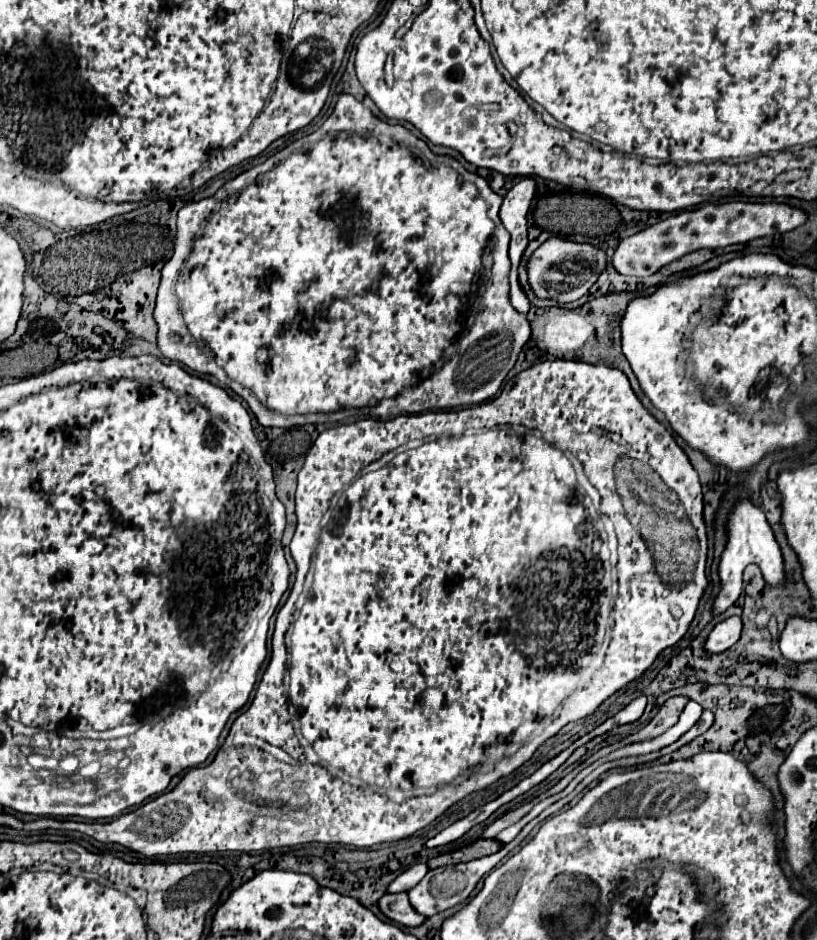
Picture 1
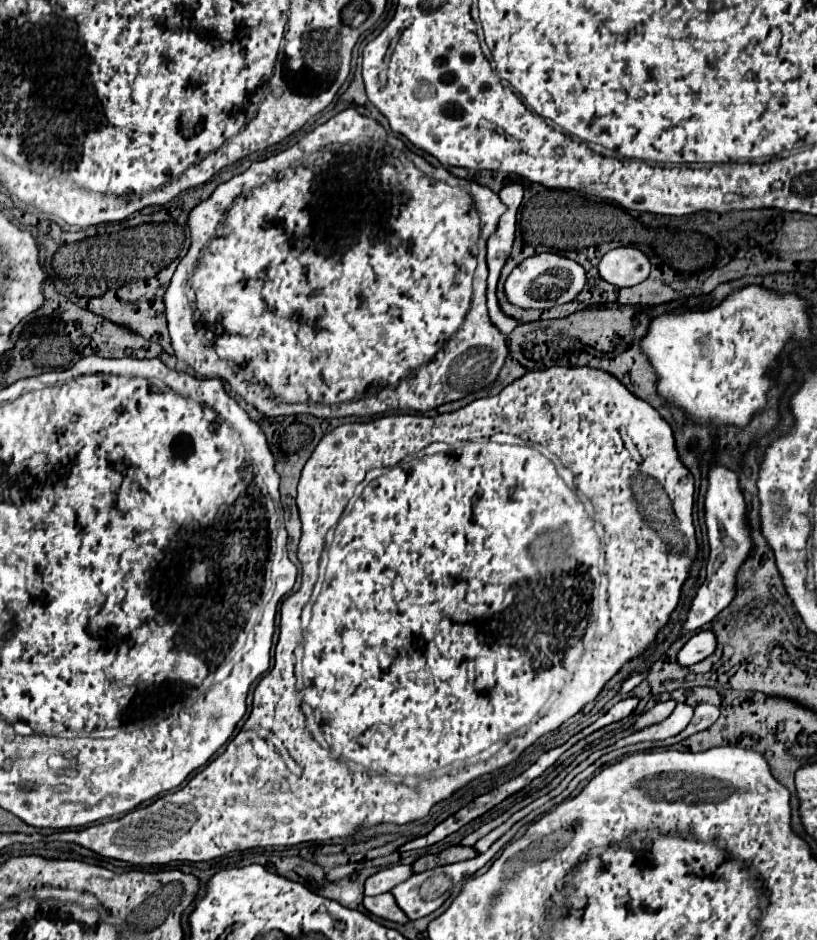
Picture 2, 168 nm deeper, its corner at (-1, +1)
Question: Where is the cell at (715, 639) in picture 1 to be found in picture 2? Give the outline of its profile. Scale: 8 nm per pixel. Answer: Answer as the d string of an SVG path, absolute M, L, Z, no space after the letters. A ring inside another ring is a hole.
M700 631L678 651L676 661L682 667L690 667L712 655L714 649L716 649L716 637L712 635L712 631Z

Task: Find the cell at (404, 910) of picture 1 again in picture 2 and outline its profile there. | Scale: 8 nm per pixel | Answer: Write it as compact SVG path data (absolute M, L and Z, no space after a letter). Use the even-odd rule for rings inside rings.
M382 893L382 895L374 895L374 897L364 897L362 905L376 917L382 917L382 919L388 919L388 921L394 921L394 923L406 923L408 917L402 913L402 909L396 905L394 897L388 895L388 893Z

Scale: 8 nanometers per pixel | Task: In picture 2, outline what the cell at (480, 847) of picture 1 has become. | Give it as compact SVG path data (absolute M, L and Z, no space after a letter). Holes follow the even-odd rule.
M456 845L456 847L448 847L444 849L442 853L438 853L438 865L444 865L444 863L458 863L458 861L466 861L470 857L478 855L472 847L462 847L462 845Z

